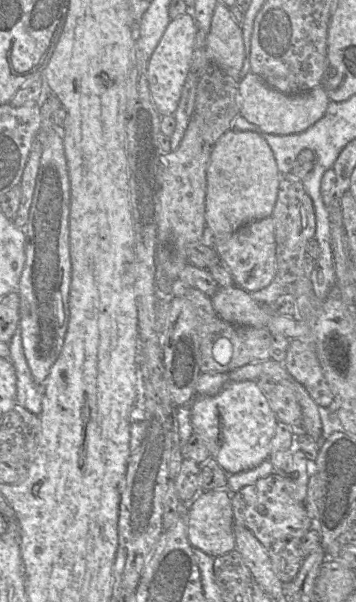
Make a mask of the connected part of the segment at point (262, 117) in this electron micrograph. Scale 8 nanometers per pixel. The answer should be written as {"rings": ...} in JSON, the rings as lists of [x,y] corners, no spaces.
{"rings":[[[251,71],[240,78],[237,87],[239,114],[263,132],[275,135],[296,134],[307,130],[323,117],[330,101],[322,85],[303,93],[285,94],[266,84]]]}

